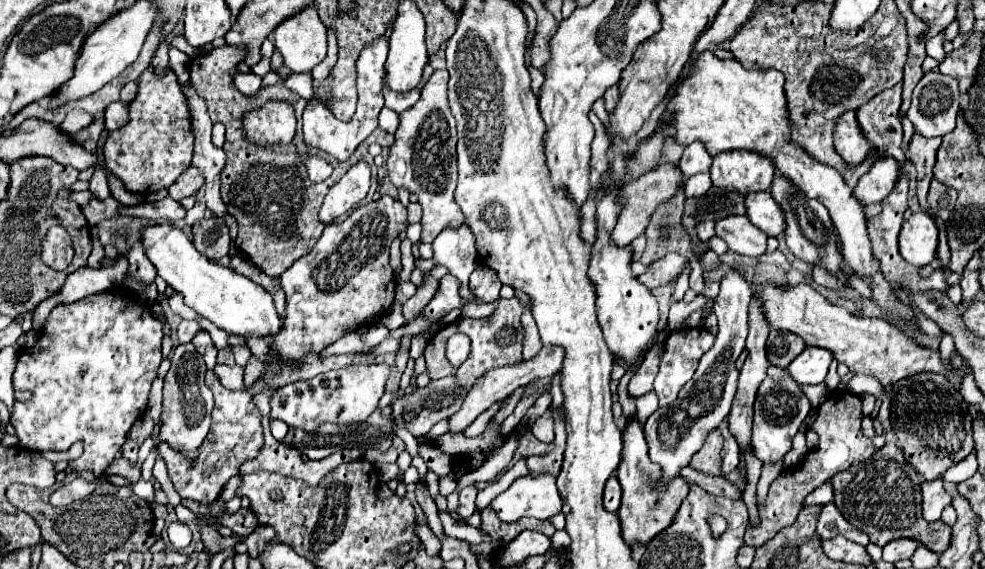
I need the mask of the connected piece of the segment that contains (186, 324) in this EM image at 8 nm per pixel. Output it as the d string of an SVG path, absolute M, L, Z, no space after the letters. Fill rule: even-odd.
M182 320L180 326L178 326L178 330L176 330L176 336L184 344L184 342L190 342L192 340L192 336L194 336L196 330L200 330L200 324L198 322L194 322L194 320Z

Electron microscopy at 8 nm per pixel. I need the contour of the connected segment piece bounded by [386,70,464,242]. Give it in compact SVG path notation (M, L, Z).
M436 70L422 88L420 100L400 114L396 142L390 148L386 168L396 188L404 188L418 196L424 210L422 242L432 242L448 224L464 222L460 206L454 202L456 188L456 118L448 104L448 70Z

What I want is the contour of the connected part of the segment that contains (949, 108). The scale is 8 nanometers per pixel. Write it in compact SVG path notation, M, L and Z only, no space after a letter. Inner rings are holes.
M926 72L924 78L918 82L912 94L912 104L908 108L908 118L914 124L916 132L920 132L926 138L932 136L944 136L954 130L956 116L960 112L960 90L958 82L954 78L948 78L940 72Z

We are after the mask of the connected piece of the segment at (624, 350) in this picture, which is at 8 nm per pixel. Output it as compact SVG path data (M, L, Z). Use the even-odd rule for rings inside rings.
M618 190L604 194L598 200L598 210L596 210L596 228L598 236L592 246L592 262L590 262L590 274L592 282L596 286L596 308L598 308L598 318L600 326L604 332L604 340L610 348L610 352L620 358L626 368L638 372L638 360L646 354L646 350L652 346L654 336L658 334L658 304L656 298L650 294L648 288L644 288L636 276L630 272L630 258L632 252L628 248L616 248L610 242L610 230L616 222L616 212L618 204L614 202Z

